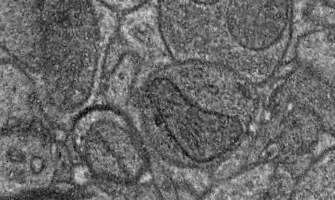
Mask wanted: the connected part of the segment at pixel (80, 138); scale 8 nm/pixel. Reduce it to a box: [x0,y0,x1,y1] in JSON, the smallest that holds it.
[70,110,126,157]

